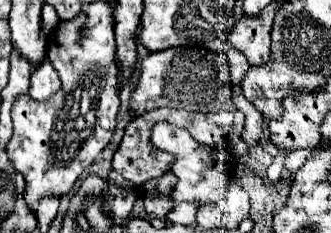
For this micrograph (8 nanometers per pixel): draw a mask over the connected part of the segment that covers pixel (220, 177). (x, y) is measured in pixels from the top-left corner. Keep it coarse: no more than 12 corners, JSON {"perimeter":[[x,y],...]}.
{"perimeter":[[168,122],[152,146],[174,156],[174,206],[224,202],[236,168],[226,146],[202,146]]}

